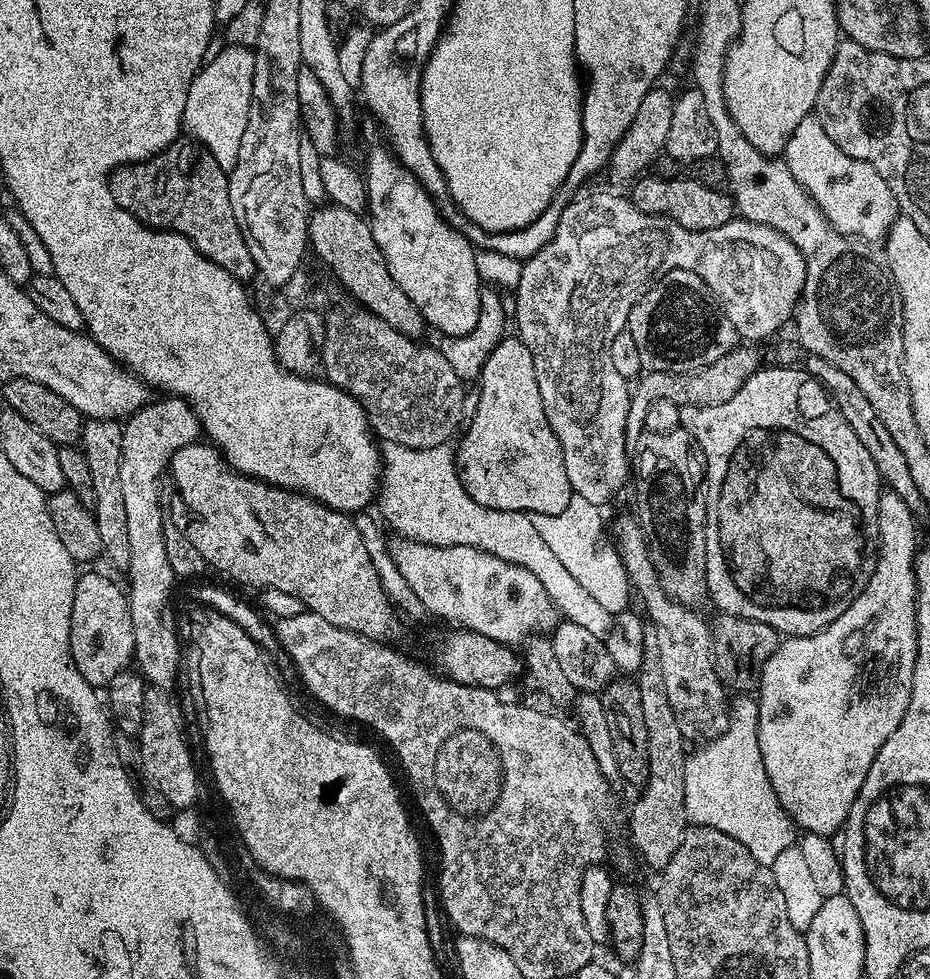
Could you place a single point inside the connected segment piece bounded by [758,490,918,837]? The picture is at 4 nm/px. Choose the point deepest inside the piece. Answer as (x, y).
(828, 701)

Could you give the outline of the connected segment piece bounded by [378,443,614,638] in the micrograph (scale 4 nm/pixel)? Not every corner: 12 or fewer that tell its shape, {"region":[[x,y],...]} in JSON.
{"region":[[385,443],[378,505],[405,540],[474,546],[530,570],[559,615],[607,612],[526,512],[474,502],[451,443]]}

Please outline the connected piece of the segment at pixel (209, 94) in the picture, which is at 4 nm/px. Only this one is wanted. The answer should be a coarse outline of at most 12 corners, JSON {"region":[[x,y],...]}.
{"region":[[228,44],[190,82],[183,127],[238,166],[256,53]]}

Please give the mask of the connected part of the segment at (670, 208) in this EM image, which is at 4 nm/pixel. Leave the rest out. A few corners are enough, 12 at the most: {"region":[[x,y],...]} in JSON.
{"region":[[644,174],[631,185],[640,212],[686,230],[734,219],[727,191]]}

